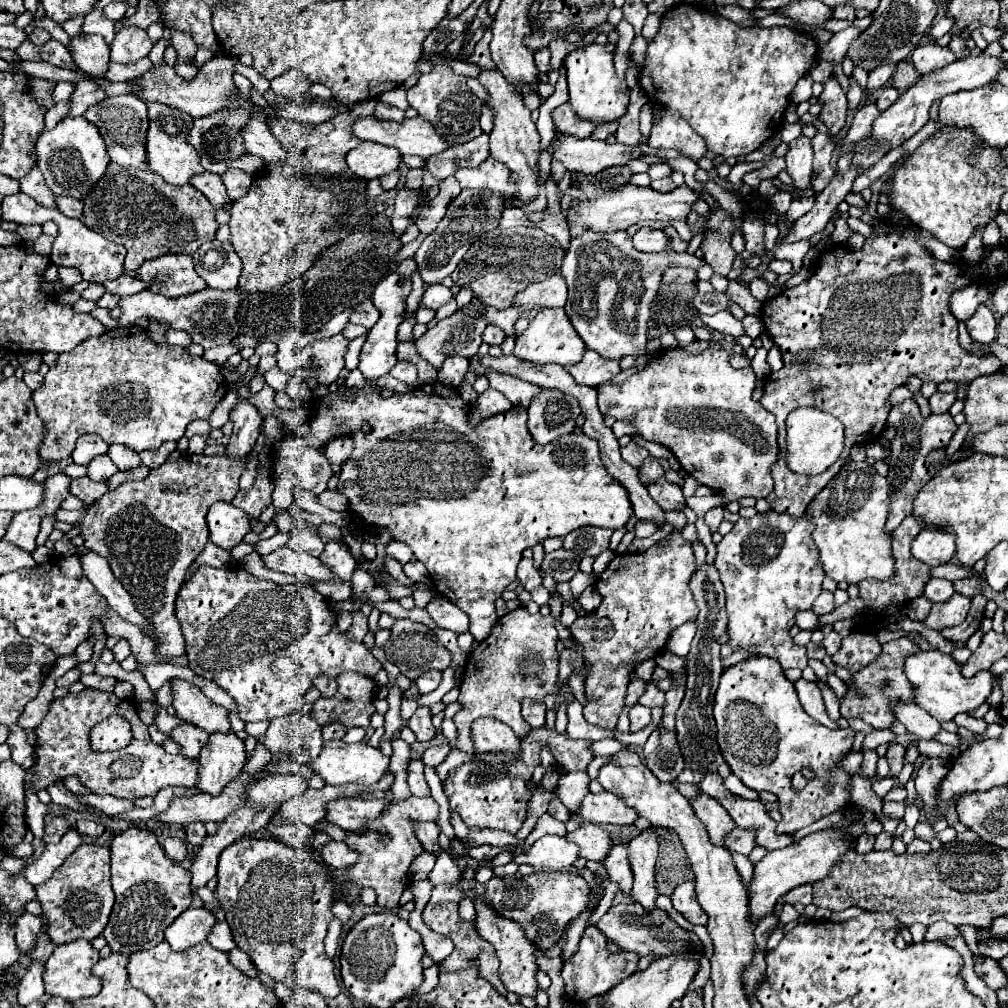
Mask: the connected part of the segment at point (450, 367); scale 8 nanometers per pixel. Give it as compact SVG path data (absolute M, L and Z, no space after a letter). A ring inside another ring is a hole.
M448 357L444 367L438 371L438 381L446 387L458 387L468 371L468 359L464 357Z

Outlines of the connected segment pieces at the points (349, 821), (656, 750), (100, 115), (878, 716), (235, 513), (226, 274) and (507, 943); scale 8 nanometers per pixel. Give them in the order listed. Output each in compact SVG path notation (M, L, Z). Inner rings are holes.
M340 797L326 807L326 821L348 831L360 831L372 817L388 805L386 799L364 801L360 797Z
M654 729L644 745L642 759L646 767L664 783L674 781L684 769L684 759L676 743L676 731Z
M118 95L118 97L106 97L100 101L100 105L94 105L84 113L84 117L94 123L100 131L100 135L106 141L106 151L110 159L122 167L140 167L150 169L146 165L146 129L148 129L148 113L144 101L140 101L136 95Z
M900 637L896 641L890 641L884 645L882 655L868 667L864 667L862 671L854 673L854 687L848 687L848 695L842 697L842 707L840 713L842 717L850 719L850 717L860 717L866 723L870 723L874 729L888 729L890 723L894 721L894 715L890 711L890 701L910 701L912 703L912 689L910 683L904 675L904 659L912 653L920 651L916 643L912 643L908 637ZM888 681L906 681L904 685L892 685Z
M214 503L206 513L210 541L226 551L236 547L250 531L250 519L230 503Z
M212 239L196 249L192 255L196 273L204 277L208 287L214 289L236 289L238 279L242 273L242 261L232 249L230 243L222 243L218 239Z
M476 901L474 907L476 907L476 929L478 929L478 933L486 941L490 941L494 945L496 955L500 959L500 979L506 985L506 989L512 991L512 993L516 993L516 995L536 997L536 991L538 991L538 981L536 981L536 971L538 971L536 947L524 937L524 931L520 929L518 923L496 915L482 901Z

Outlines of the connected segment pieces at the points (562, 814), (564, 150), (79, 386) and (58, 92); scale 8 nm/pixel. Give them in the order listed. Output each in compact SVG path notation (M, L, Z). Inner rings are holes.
M554 797L552 801L550 801L550 807L548 807L548 813L554 817L554 819L558 819L558 821L568 821L570 819L570 811L562 805L562 801L558 799L558 797Z
M560 135L552 141L556 145L554 159L562 161L568 171L584 173L584 175L596 175L602 169L614 167L614 165L628 165L634 159L640 159L644 153L640 147L628 147L628 145L608 145L604 141L594 139L578 139L570 135Z
M138 325L106 331L100 337L90 337L68 353L60 353L58 365L46 373L44 385L32 391L36 413L44 421L44 439L38 447L38 455L42 461L68 459L76 439L86 433L96 433L108 445L120 443L138 453L158 449L164 441L180 441L190 421L208 419L226 391L228 383L216 363L204 357L192 357L184 347L160 345Z
M58 82L52 94L55 105L62 99L69 99L74 89L75 85L70 82Z

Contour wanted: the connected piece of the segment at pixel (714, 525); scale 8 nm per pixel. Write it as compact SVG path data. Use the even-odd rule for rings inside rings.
M718 506L709 510L705 514L704 520L712 533L717 532L721 522L724 520L723 507Z

